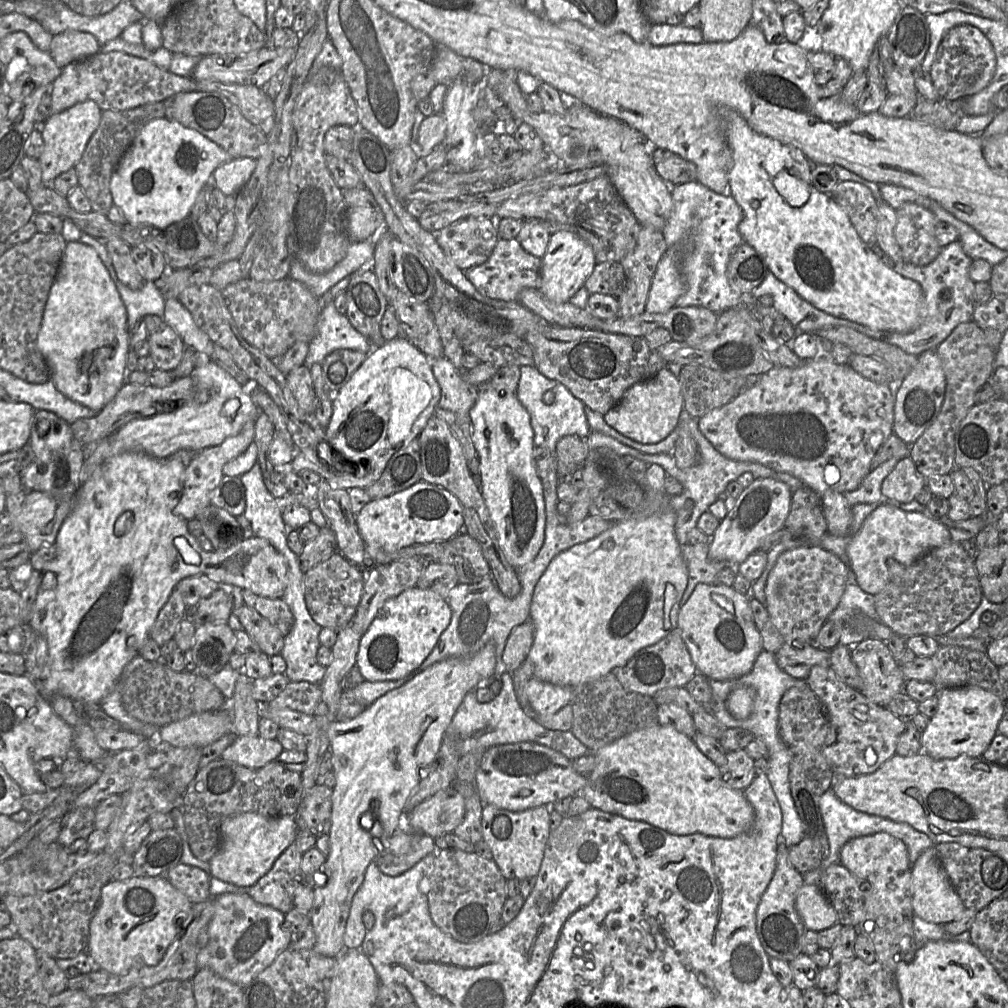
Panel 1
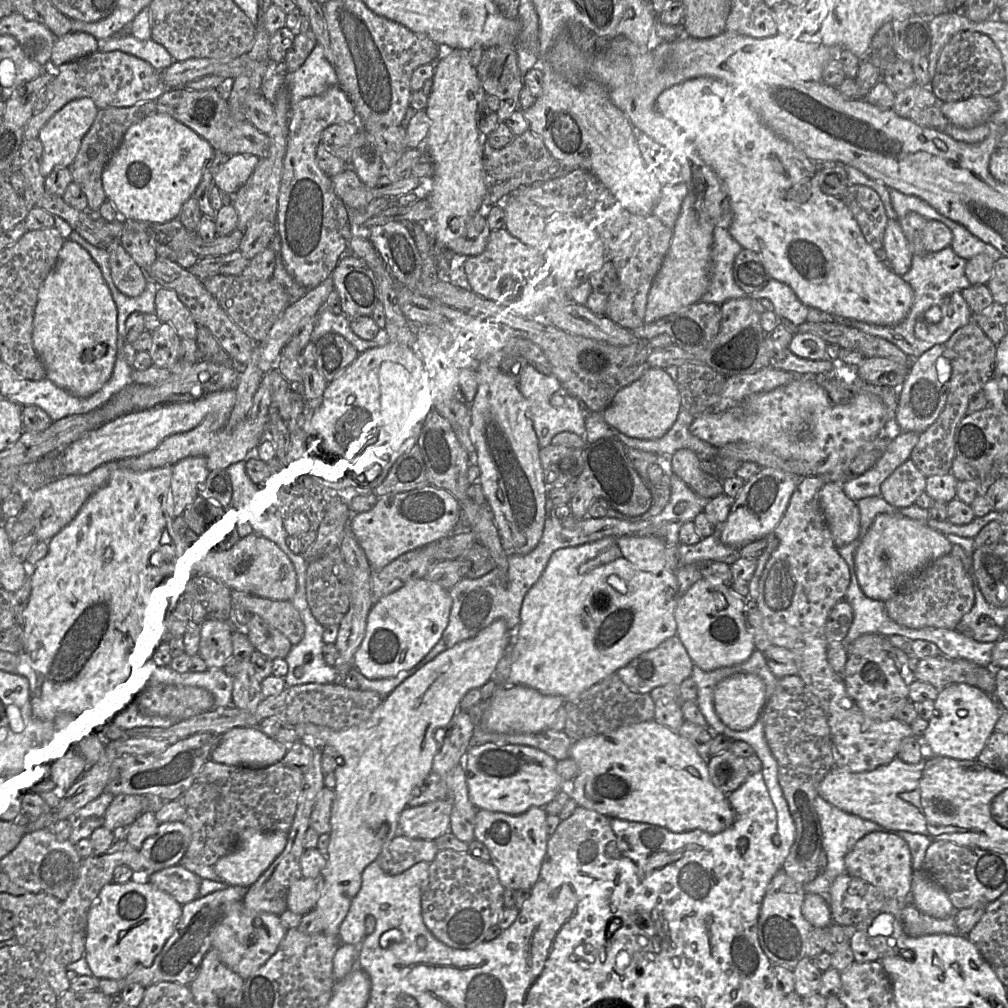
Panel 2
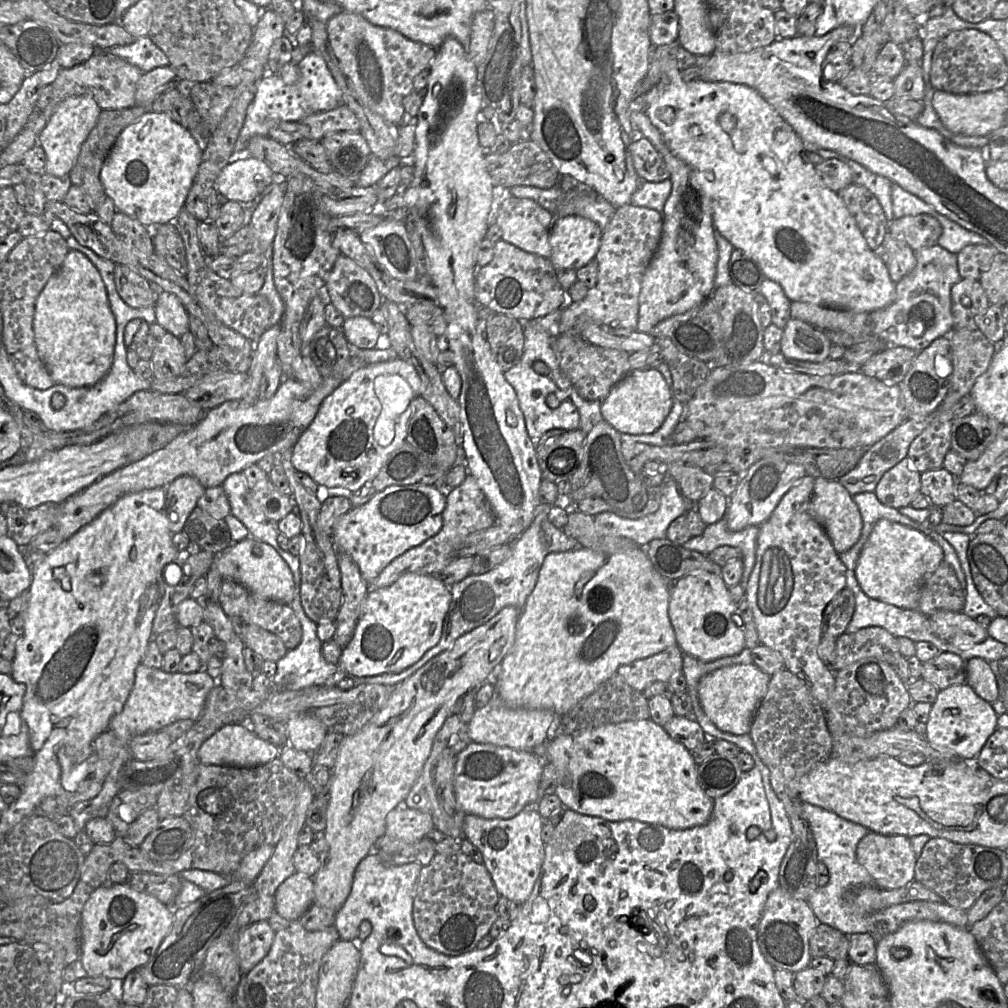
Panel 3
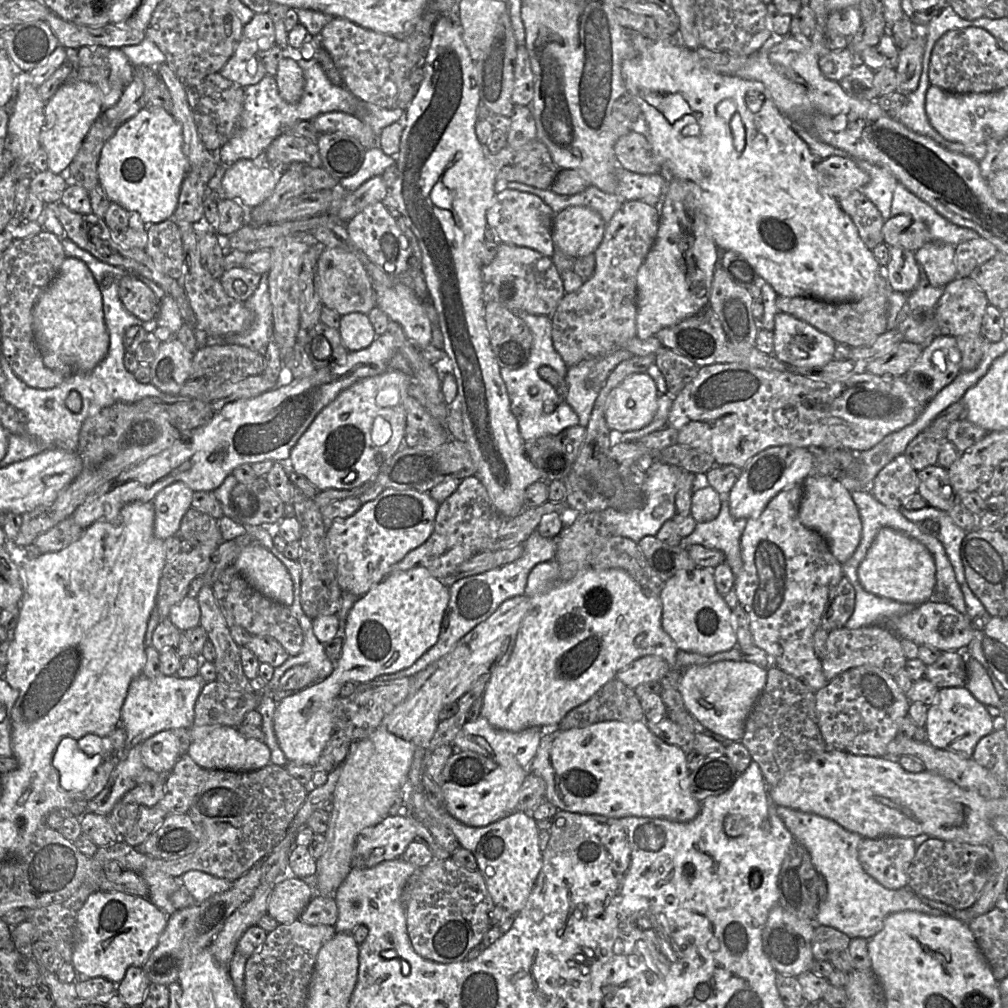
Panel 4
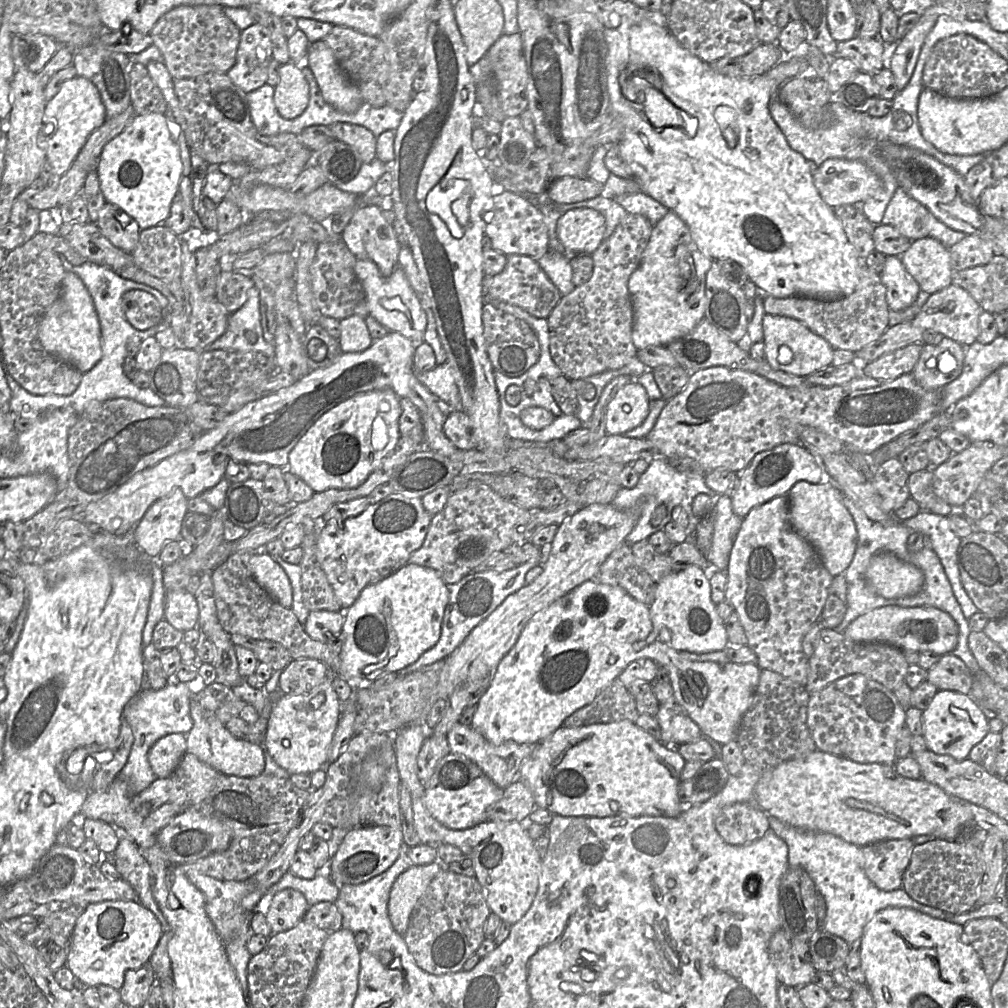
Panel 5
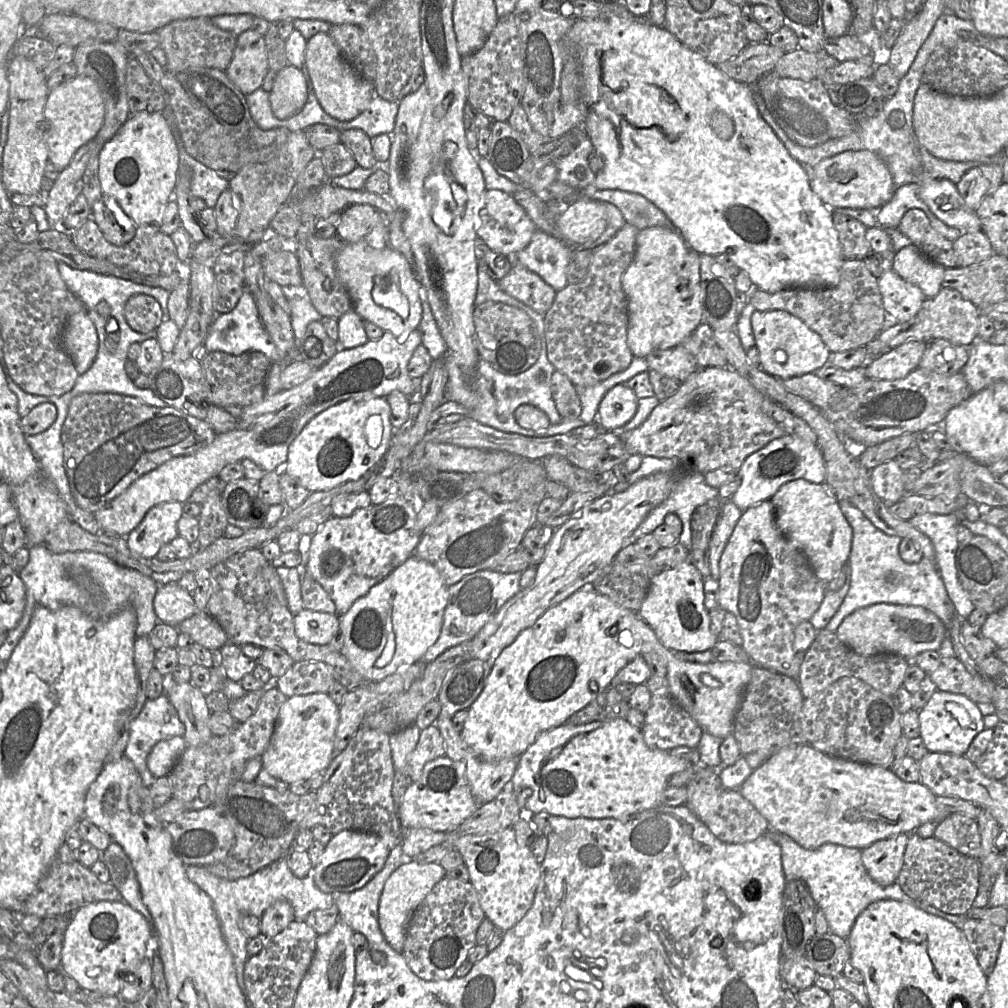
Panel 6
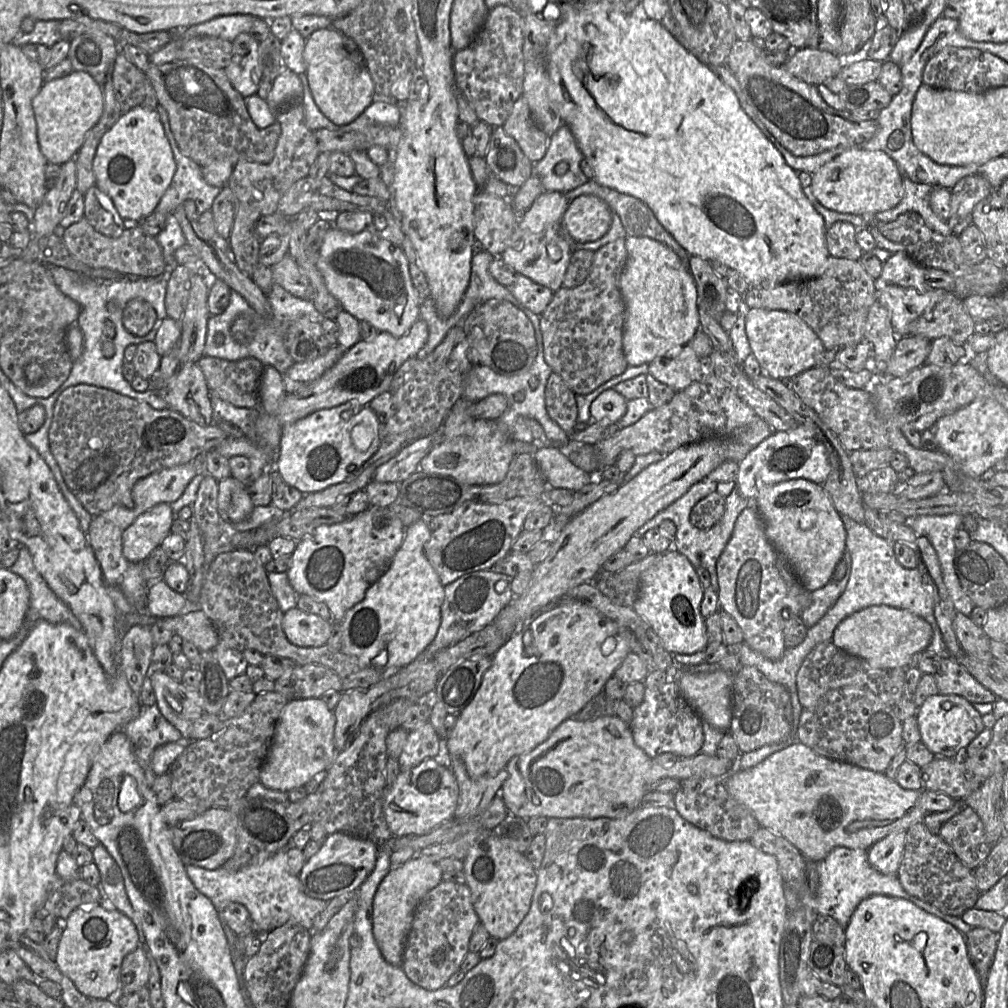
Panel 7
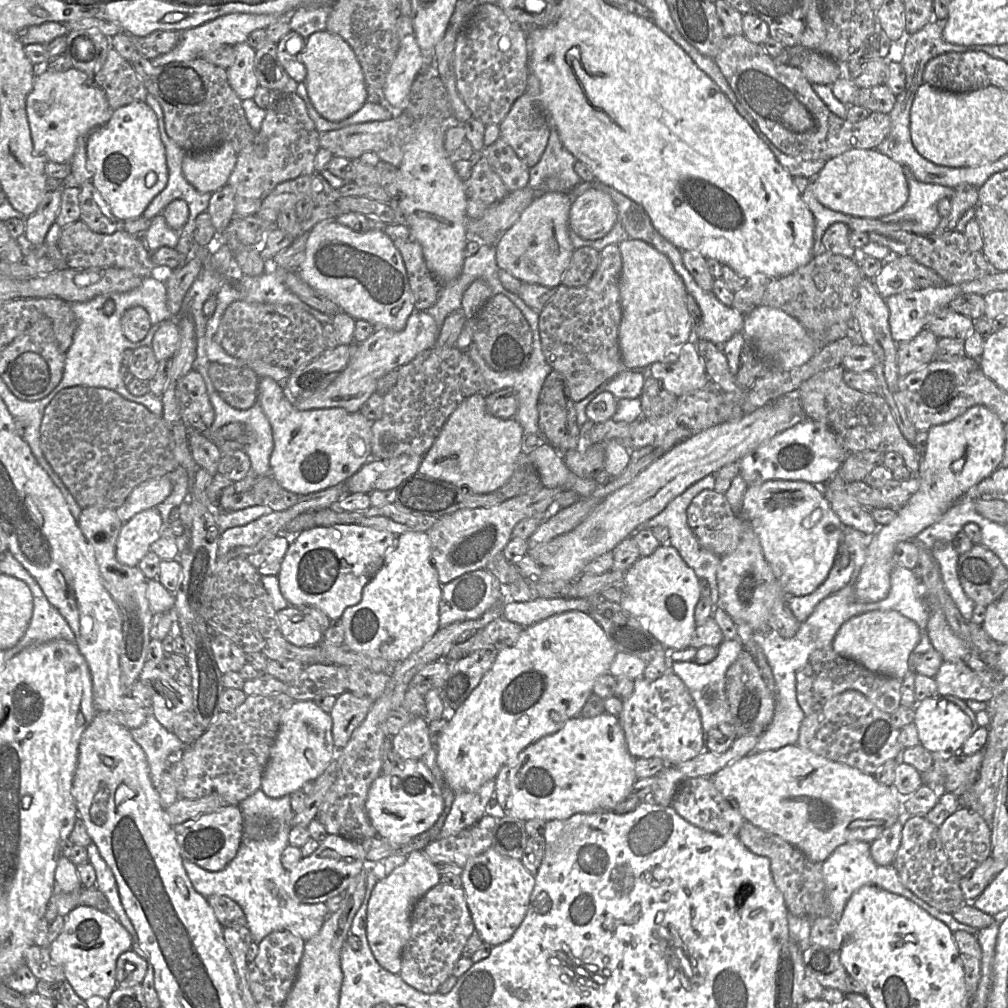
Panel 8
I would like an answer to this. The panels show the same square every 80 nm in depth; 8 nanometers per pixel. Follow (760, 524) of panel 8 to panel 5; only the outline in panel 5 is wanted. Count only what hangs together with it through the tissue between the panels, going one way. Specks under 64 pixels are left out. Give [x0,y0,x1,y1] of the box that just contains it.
[787,481,857,577]

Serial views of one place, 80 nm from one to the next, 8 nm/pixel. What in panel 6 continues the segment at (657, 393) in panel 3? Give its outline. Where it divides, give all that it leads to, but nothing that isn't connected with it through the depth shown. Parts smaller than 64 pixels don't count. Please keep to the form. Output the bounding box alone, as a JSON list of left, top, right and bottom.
[596,383,638,432]

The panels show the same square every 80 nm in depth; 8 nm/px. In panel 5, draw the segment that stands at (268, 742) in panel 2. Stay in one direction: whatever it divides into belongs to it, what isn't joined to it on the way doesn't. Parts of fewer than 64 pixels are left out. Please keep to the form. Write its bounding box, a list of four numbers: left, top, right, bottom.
[186,694,265,778]

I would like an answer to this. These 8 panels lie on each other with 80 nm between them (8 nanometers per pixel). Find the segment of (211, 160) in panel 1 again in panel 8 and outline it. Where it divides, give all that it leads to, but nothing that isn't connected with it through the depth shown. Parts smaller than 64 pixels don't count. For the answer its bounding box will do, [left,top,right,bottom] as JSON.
[87,102,168,220]

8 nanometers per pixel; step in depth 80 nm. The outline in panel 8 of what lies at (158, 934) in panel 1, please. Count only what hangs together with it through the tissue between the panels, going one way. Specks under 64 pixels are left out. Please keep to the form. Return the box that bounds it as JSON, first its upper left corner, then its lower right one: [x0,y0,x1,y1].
[48,905,131,1000]

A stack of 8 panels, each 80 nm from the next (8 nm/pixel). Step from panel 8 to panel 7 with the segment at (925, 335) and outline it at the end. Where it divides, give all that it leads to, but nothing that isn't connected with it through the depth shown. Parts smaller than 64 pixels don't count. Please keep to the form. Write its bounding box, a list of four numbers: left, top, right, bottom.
[877,335,931,378]

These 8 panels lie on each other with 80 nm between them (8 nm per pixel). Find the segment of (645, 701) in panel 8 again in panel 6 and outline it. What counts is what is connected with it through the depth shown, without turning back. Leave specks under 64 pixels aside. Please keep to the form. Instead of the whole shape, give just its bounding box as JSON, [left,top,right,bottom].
[641,693,704,751]

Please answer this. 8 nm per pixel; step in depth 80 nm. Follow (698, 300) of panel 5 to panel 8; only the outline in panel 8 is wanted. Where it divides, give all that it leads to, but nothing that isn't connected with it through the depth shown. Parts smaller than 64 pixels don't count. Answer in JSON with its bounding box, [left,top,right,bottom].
[619,239,694,369]

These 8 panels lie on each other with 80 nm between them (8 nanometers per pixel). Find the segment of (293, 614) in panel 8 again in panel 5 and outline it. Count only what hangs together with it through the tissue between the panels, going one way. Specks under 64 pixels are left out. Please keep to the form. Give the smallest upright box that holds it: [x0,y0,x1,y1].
[303,610,344,644]

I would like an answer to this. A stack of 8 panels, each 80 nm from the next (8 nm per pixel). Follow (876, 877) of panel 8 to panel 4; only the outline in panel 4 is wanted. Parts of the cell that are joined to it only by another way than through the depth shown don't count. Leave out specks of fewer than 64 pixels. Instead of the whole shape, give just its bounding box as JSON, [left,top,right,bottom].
[776,806,940,940]

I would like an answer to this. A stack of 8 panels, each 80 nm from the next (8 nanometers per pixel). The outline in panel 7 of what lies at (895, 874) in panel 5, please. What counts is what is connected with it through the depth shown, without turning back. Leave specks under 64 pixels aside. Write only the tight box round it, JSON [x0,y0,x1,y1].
[867,831,906,874]

